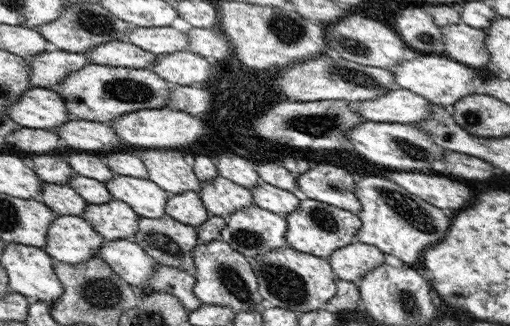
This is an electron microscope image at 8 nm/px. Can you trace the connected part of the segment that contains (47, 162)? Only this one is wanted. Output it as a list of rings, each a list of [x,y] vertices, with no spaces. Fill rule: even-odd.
[[[34,154],[26,161],[43,183],[65,186],[70,177],[74,175],[73,169],[64,163],[64,158],[59,154]]]

